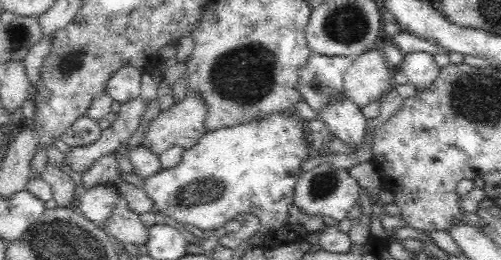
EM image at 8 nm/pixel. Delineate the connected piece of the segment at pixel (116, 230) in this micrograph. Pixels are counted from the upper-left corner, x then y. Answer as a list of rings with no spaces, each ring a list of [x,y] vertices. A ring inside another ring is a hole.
[[[118,200],[116,210],[113,210],[102,224],[103,231],[116,241],[124,244],[146,244],[149,229],[140,220],[139,214],[128,209],[126,200]]]

